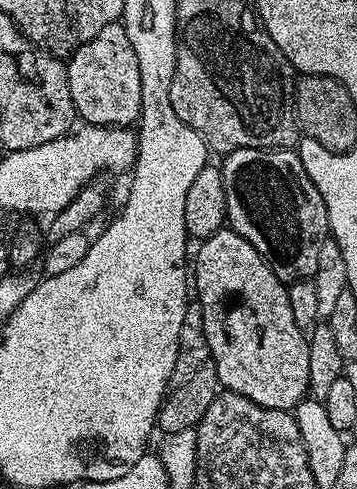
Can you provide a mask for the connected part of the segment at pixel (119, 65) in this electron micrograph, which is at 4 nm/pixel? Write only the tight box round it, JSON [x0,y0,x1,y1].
[65,21,143,128]

